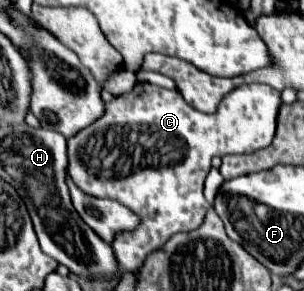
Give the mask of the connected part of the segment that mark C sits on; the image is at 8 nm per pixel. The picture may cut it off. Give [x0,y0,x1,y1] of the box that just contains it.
[67,83,281,271]

